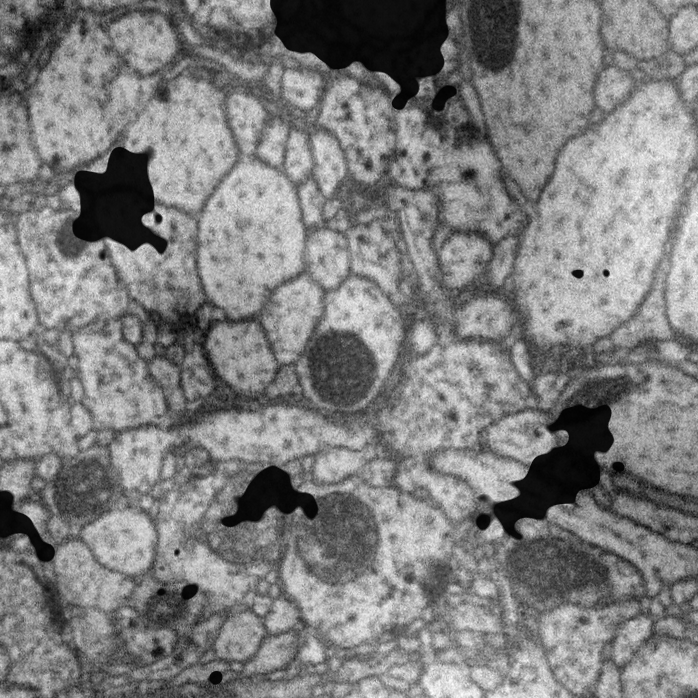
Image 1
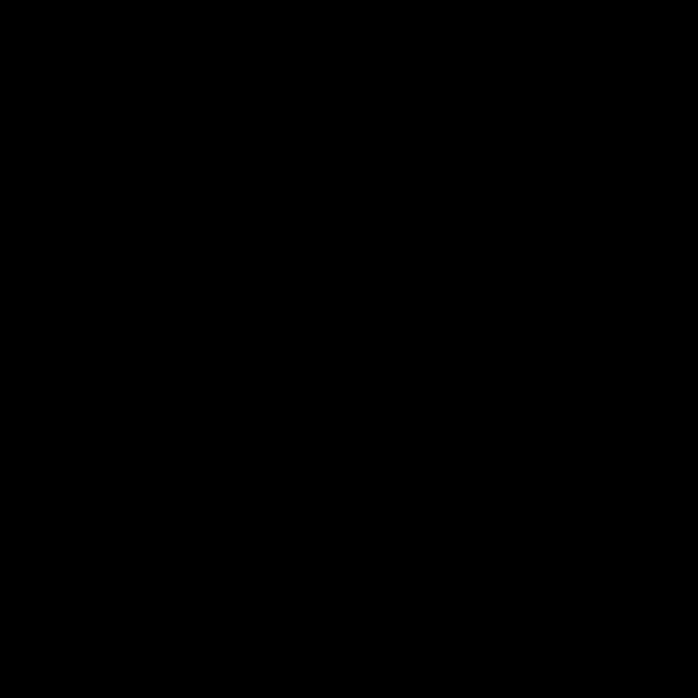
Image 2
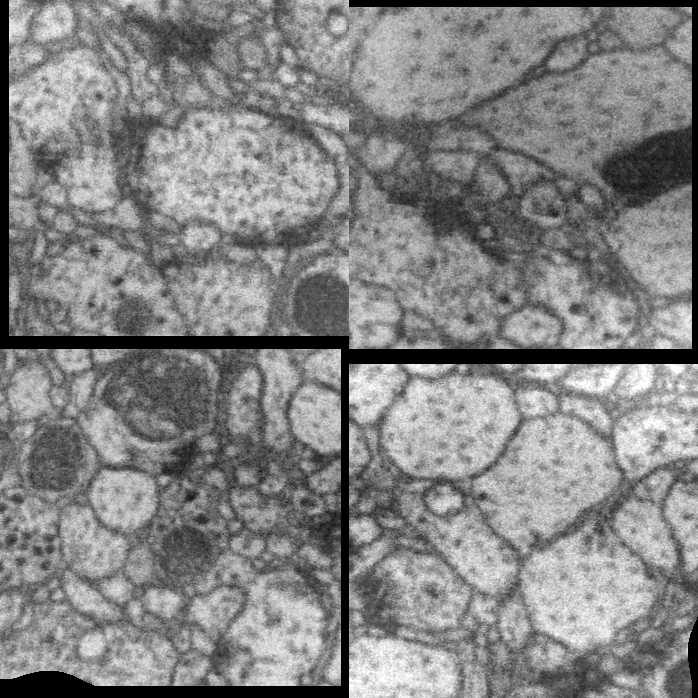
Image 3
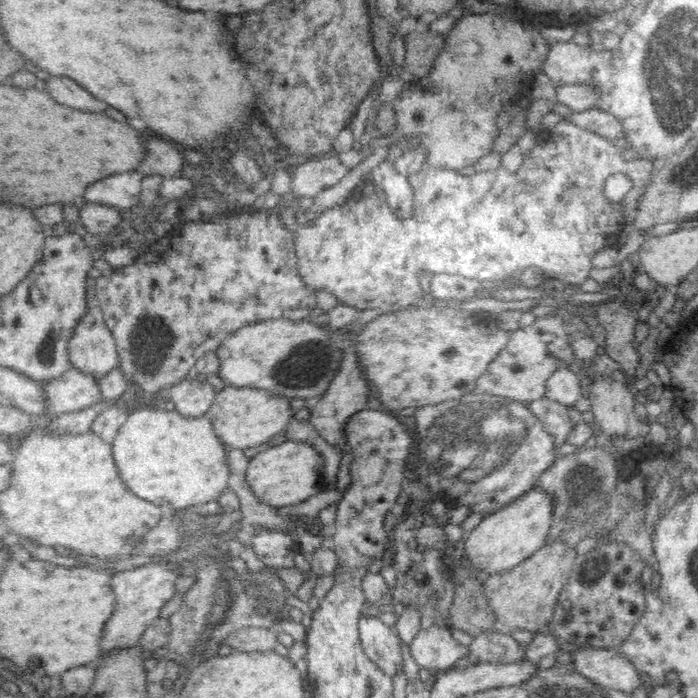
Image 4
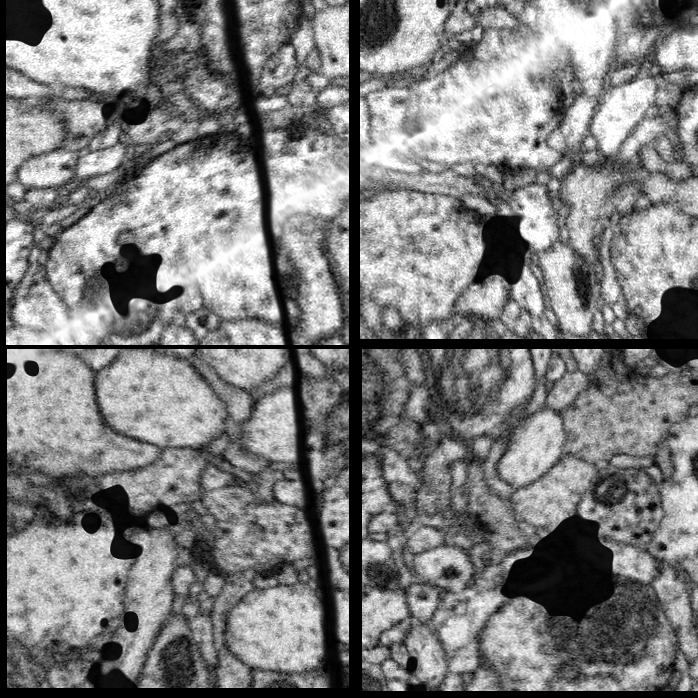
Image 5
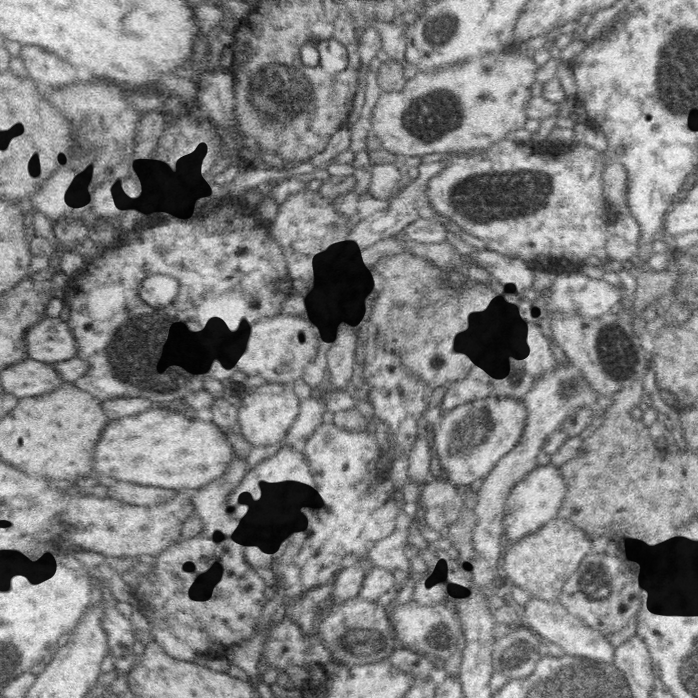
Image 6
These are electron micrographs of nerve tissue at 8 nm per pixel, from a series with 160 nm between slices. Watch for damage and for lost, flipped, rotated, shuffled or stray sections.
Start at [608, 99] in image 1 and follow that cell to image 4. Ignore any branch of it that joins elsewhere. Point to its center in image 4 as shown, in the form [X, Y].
[65, 90]

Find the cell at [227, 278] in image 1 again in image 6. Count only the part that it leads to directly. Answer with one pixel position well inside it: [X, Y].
[160, 448]

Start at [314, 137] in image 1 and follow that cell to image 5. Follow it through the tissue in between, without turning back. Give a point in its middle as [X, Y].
[37, 306]

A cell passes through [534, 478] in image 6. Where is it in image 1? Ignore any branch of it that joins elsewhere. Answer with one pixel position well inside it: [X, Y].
[124, 540]

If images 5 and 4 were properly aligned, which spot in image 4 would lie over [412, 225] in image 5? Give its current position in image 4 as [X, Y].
[427, 332]

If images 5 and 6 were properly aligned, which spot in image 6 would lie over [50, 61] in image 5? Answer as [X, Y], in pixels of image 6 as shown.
[103, 57]

